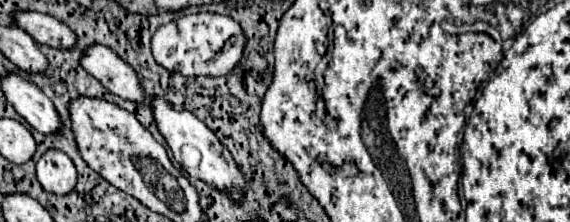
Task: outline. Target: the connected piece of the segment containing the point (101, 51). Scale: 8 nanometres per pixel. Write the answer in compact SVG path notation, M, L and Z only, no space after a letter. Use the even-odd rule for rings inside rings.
M104 44L88 46L80 58L80 66L112 94L132 102L144 100L136 72L112 48Z

